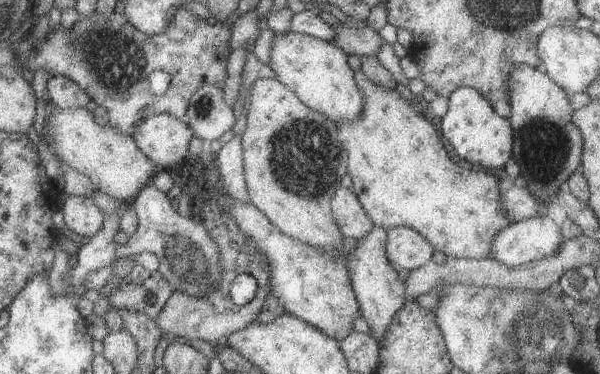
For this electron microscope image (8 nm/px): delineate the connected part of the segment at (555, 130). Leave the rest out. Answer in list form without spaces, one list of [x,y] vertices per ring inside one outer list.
[[[528,64],[512,69],[508,85],[511,107],[508,121],[514,134],[513,158],[520,167],[519,175],[526,179],[528,191],[548,206],[581,164],[582,134],[571,120],[574,109],[570,95],[558,87],[543,68]]]

